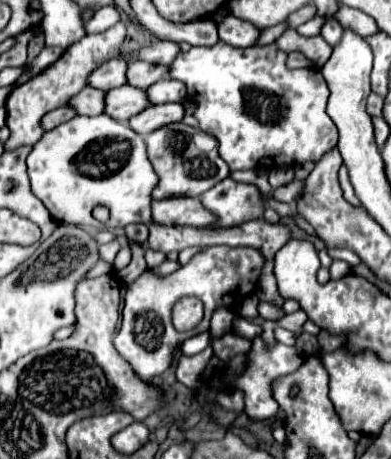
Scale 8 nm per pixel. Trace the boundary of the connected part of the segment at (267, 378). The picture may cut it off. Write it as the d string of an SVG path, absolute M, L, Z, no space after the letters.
M254 338L252 342L252 348L250 348L250 364L248 364L248 370L244 370L244 376L238 378L234 382L234 388L242 390L246 396L244 396L244 402L246 402L246 408L244 412L256 420L268 420L268 418L274 418L276 412L278 412L278 402L274 400L272 396L272 382L276 382L276 378L282 378L294 370L298 370L302 366L302 358L298 356L296 348L290 348L290 346L284 346L284 344L276 344L274 348L266 348L266 344L262 342L262 338Z

